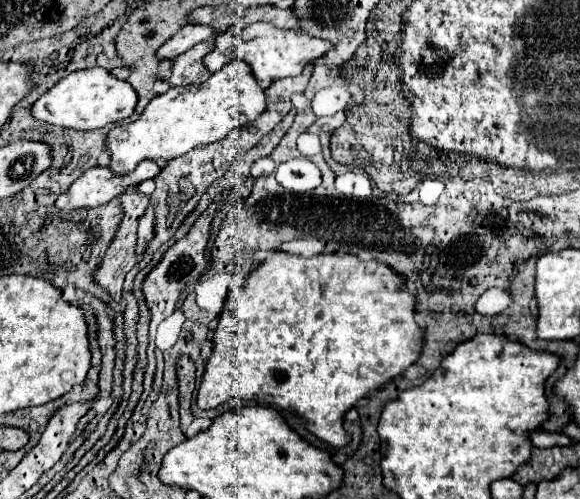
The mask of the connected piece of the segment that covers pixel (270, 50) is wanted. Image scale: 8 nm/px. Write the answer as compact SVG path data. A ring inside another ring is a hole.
M260 21L260 23L248 25L246 29L242 29L234 37L230 49L226 47L224 37L216 39L216 49L204 57L204 65L210 71L216 71L224 63L228 63L232 57L242 57L252 67L254 77L258 77L258 81L276 81L276 79L300 75L302 69L308 65L308 61L312 63L314 59L326 55L326 51L330 51L330 47L332 47L332 43L326 41L326 39L312 37L308 33L294 31L294 29L278 29L278 27L270 25L270 23ZM218 41L220 41L220 45L218 45Z

